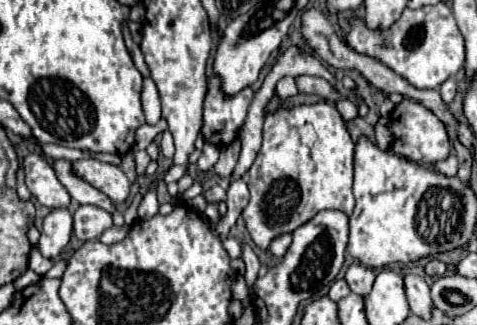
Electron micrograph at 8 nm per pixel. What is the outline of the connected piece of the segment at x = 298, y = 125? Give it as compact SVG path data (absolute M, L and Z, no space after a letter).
M327 103L299 105L267 115L263 145L255 163L243 175L251 191L243 219L255 245L267 249L275 237L293 233L323 209L341 209L351 215L355 205L351 193L353 149L355 143L349 137L343 117Z

